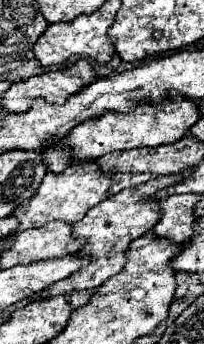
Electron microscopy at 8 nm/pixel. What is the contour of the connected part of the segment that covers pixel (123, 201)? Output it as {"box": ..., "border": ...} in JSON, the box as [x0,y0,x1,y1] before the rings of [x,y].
{"box":[63,175,185,293],"border":[[[161,175],[155,179],[149,179],[143,185],[129,187],[125,191],[119,191],[93,209],[89,209],[87,217],[81,219],[81,223],[73,225],[75,237],[85,237],[87,245],[79,253],[87,253],[93,259],[93,269],[81,269],[73,277],[63,281],[63,293],[67,291],[81,291],[81,289],[95,289],[115,273],[119,273],[125,267],[125,251],[129,249],[129,241],[135,241],[137,237],[145,235],[157,221],[161,219],[161,207],[159,201],[153,199],[153,195],[169,185],[175,185],[177,181],[183,181],[185,175]]]}

